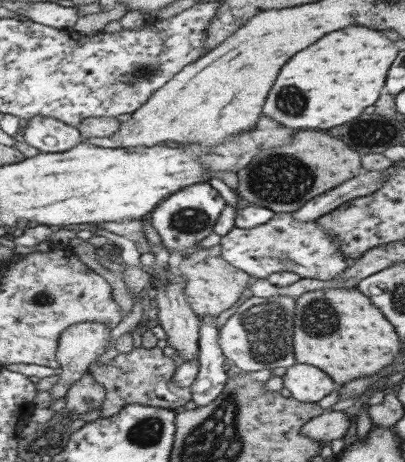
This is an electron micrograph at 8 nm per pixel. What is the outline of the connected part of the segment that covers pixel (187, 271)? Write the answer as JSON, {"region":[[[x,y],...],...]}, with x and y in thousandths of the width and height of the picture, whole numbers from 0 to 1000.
{"region":[[[543,526],[521,537],[462,550],[440,580],[462,604],[462,647],[469,649],[472,665],[494,684],[494,693],[506,693],[511,684],[536,688],[556,671],[575,667],[595,649],[595,641],[600,641],[600,632],[620,606],[620,595],[610,593],[605,584],[560,567],[560,561],[548,552]]]}

